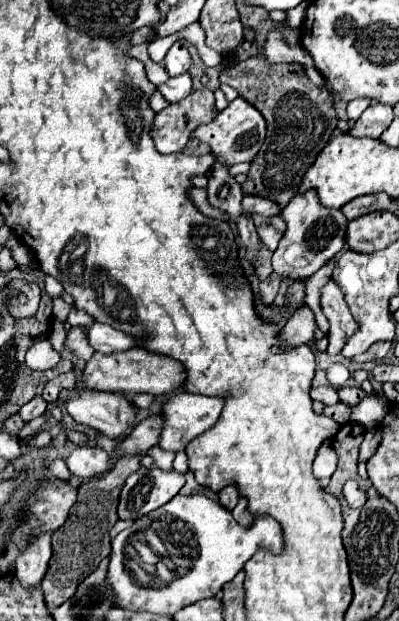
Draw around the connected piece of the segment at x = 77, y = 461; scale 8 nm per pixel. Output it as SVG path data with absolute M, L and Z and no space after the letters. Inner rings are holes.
M78 446L66 458L66 466L68 466L68 470L70 470L72 476L88 480L88 478L100 476L100 474L104 474L104 472L110 470L110 456L102 448Z

